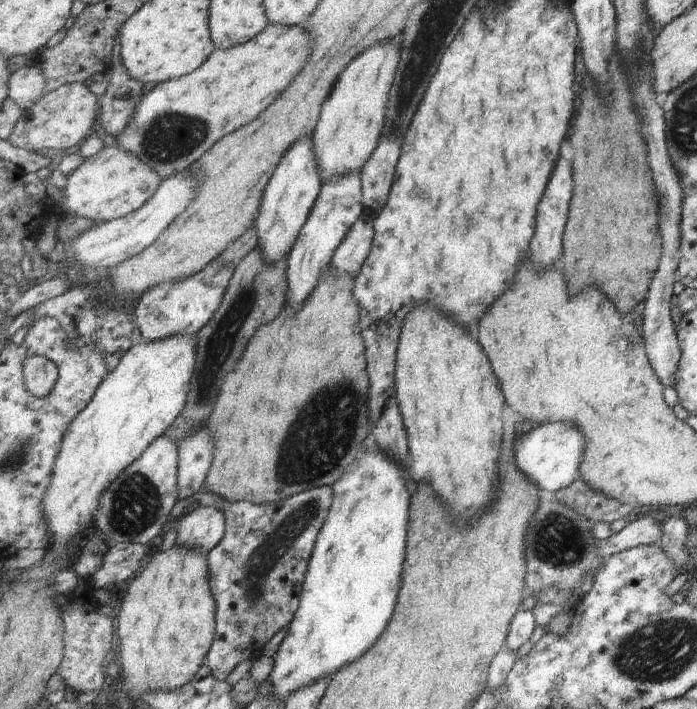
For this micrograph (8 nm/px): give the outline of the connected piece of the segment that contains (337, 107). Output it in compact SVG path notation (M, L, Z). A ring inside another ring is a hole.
M398 35L380 41L358 55L340 75L328 101L324 103L320 122L313 133L316 159L325 181L336 181L341 175L362 171L376 153L385 127L392 87L402 60L404 38Z

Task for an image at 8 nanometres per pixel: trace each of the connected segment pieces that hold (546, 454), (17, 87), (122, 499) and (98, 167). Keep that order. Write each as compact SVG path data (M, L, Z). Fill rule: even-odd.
M558 421L533 428L527 434L517 438L517 467L528 475L533 483L544 489L550 496L557 490L572 485L580 478L580 466L585 454L587 442L576 429L573 422Z
M25 66L12 72L8 96L22 110L32 108L46 93L46 79L40 69Z
M162 435L105 490L94 523L111 543L142 543L147 546L161 530L178 499L180 452L173 439Z
M109 146L96 156L85 159L83 165L68 177L67 187L60 191L57 197L58 209L71 217L90 219L95 223L105 223L127 217L140 210L155 196L162 184L160 175L146 166L145 162L142 162L132 153L118 148L118 146Z

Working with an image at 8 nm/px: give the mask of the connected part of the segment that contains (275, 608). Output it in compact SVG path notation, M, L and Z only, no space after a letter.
M326 485L264 505L250 501L238 501L235 504L228 501L221 504L221 510L227 516L226 534L223 541L207 554L210 583L217 602L216 640L204 661L204 665L217 680L227 680L229 674L237 670L237 666L241 666L241 662L245 662L246 658L253 663L265 648L265 644L281 628L293 623L300 609L309 562L328 511L331 509L333 498L333 488Z

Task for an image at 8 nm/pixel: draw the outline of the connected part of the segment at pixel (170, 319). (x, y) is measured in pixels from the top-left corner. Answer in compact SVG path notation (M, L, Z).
M217 258L201 273L189 279L162 283L139 298L134 311L134 322L145 341L156 342L170 337L197 335L220 310L229 284L236 271L235 265L222 265Z

